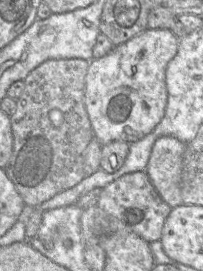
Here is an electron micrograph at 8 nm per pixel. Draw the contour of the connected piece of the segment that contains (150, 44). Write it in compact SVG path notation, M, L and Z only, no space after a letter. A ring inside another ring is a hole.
M146 29L142 33L129 39L127 42L114 46L111 52L107 55L90 60L88 71L86 74L85 81L85 106L88 113L88 117L94 132L94 138L96 138L101 145L106 145L113 141L125 141L128 143L135 142L145 135L150 133L156 125L161 121L164 116L166 105L167 105L167 87L166 87L166 68L168 63L174 58L178 52L179 38L170 29ZM129 127L133 129L133 134L126 134L125 128Z

